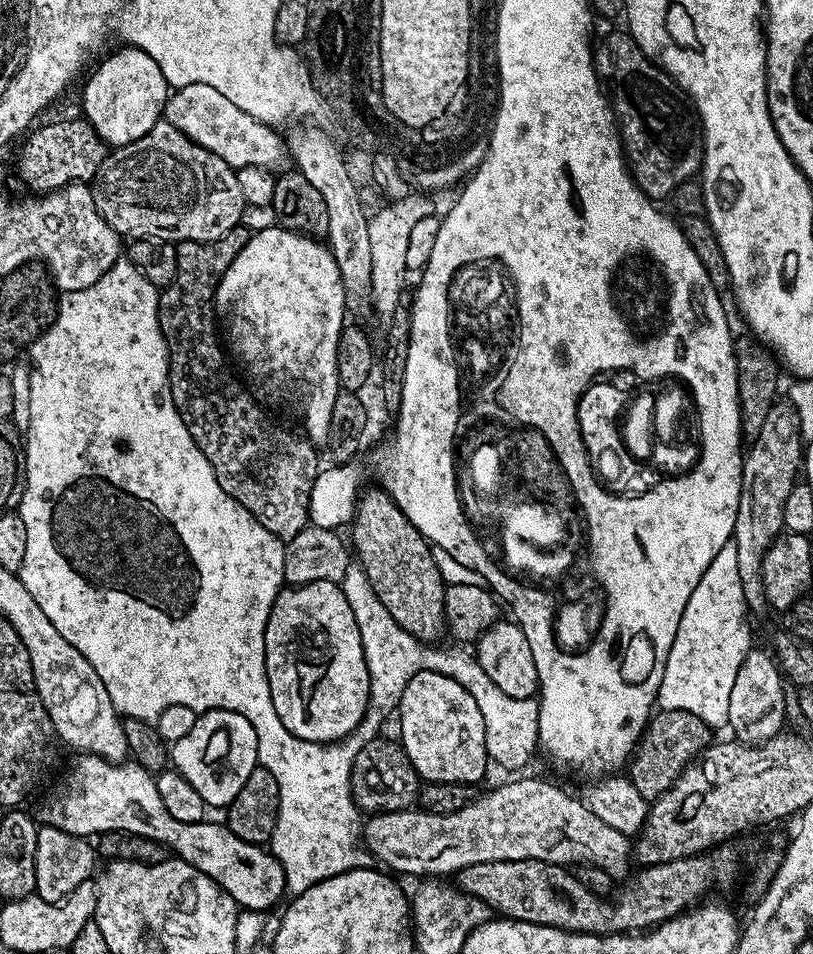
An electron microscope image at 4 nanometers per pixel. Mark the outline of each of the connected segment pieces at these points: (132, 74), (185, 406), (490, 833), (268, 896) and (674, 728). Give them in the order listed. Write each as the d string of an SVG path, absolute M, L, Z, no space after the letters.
M120 46L88 76L84 84L83 119L100 135L105 145L113 149L138 142L142 134L150 134L155 124L161 123L170 89L158 62L141 48Z
M237 226L217 240L181 240L176 244L178 274L174 274L174 282L170 282L170 286L160 292L160 325L168 347L168 381L174 406L186 422L194 442L202 450L202 454L206 454L218 478L218 486L222 486L222 490L226 490L226 494L230 494L230 498L234 498L234 502L243 506L250 515L258 518L258 522L262 522L266 530L273 532L279 540L287 542L310 524L308 507L310 490L318 471L318 448L303 435L295 436L282 425L275 424L256 405L259 404L257 397L241 381L241 385L236 381L237 373L228 369L229 361L218 335L218 320L214 315L216 288L222 274L226 274L230 262L238 258L238 250L246 246L249 235L250 232L245 227Z
M524 776L521 780L500 784L485 796L484 793L477 795L462 810L454 810L454 814L405 810L377 812L369 815L367 820L362 828L363 847L379 863L381 860L385 869L393 873L405 872L408 876L420 876L419 878L448 878L466 866L478 866L478 862L537 860L561 866L584 864L583 866L601 868L612 876L613 881L624 882L630 876L628 867L634 864L634 844L629 837L602 822L579 795L571 796L566 789L559 788L548 780L539 780L536 776Z
M84 754L79 759L73 766L72 773L41 802L40 809L34 812L35 819L41 825L66 830L66 834L85 838L99 837L101 832L129 832L162 842L179 859L202 870L202 874L206 874L226 894L230 894L241 909L250 912L267 913L267 908L272 908L280 899L285 899L284 868L271 851L265 850L259 844L242 842L242 838L238 838L238 834L234 834L223 823L183 824L170 818L170 810L166 810L162 797L158 794L156 776L147 772L140 764L113 762L99 754Z
M660 710L653 715L644 729L644 735L632 754L626 768L626 776L637 787L642 798L655 802L672 789L672 785L681 779L684 767L703 753L713 739L713 729L705 720L682 710Z

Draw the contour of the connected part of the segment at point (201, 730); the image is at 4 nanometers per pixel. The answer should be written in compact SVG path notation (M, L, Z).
M215 708L209 712L199 713L194 727L184 737L178 738L176 744L171 745L170 764L175 771L181 772L186 778L186 782L190 782L190 786L194 786L194 790L198 790L198 794L202 794L205 805L209 809L224 810L234 802L238 790L242 790L242 782L246 782L246 778L250 778L250 770L258 767L257 750L258 738L254 734L252 723L246 718L242 718L242 714Z

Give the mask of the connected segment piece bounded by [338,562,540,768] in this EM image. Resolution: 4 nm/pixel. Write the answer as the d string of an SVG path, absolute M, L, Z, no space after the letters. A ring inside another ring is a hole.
M349 563L348 567L343 569L338 583L340 589L346 594L346 602L350 602L350 610L354 610L354 622L358 622L358 634L362 634L362 654L364 655L368 707L358 732L360 744L375 740L377 736L381 735L382 728L380 728L380 723L391 712L393 715L399 709L403 688L406 684L420 671L433 671L434 674L452 676L470 692L471 697L478 704L482 712L482 719L485 722L485 744L488 751L488 759L493 765L497 764L500 768L524 768L531 762L532 754L535 751L537 752L540 743L540 735L538 734L540 706L535 699L510 698L510 694L502 694L502 690L498 690L498 686L494 686L494 682L490 682L490 677L487 676L486 670L482 670L480 663L469 653L467 656L460 649L463 647L436 648L440 646L414 638L414 634L402 630L402 626L398 626L398 622L394 622L394 618L390 618L390 610L386 610L386 606L382 606L382 602L378 602L378 594L374 594L374 590L370 586L370 578L366 578L366 570L362 570L360 564Z

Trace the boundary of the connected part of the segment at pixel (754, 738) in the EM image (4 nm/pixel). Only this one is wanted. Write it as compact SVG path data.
M753 650L746 654L738 674L734 677L734 686L730 689L730 714L727 727L736 731L735 739L741 744L761 744L774 738L786 724L784 715L784 693L786 680L780 667L767 651Z

